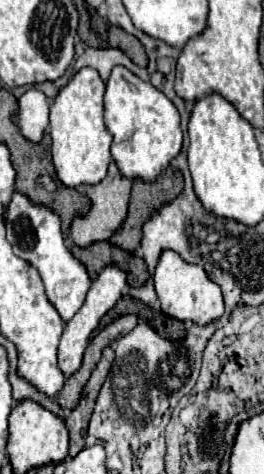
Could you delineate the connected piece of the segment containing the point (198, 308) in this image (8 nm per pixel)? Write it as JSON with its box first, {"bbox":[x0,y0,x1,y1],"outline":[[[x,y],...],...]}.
{"bbox":[155,252,225,326],"outline":[[[163,252],[155,270],[155,290],[161,302],[161,310],[167,318],[179,322],[193,322],[197,326],[207,326],[213,320],[219,320],[225,312],[221,288],[211,282],[203,268],[197,264],[187,264],[177,252]]]}

